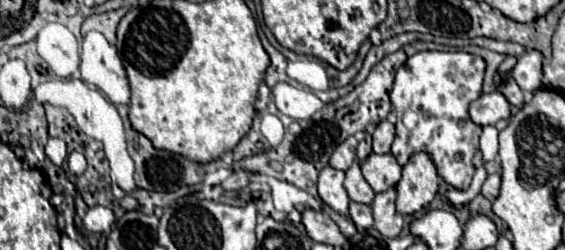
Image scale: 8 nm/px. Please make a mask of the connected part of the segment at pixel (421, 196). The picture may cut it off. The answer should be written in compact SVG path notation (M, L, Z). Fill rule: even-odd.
M415 153L403 167L403 177L397 185L397 213L413 215L423 211L439 189L437 169L427 153Z

